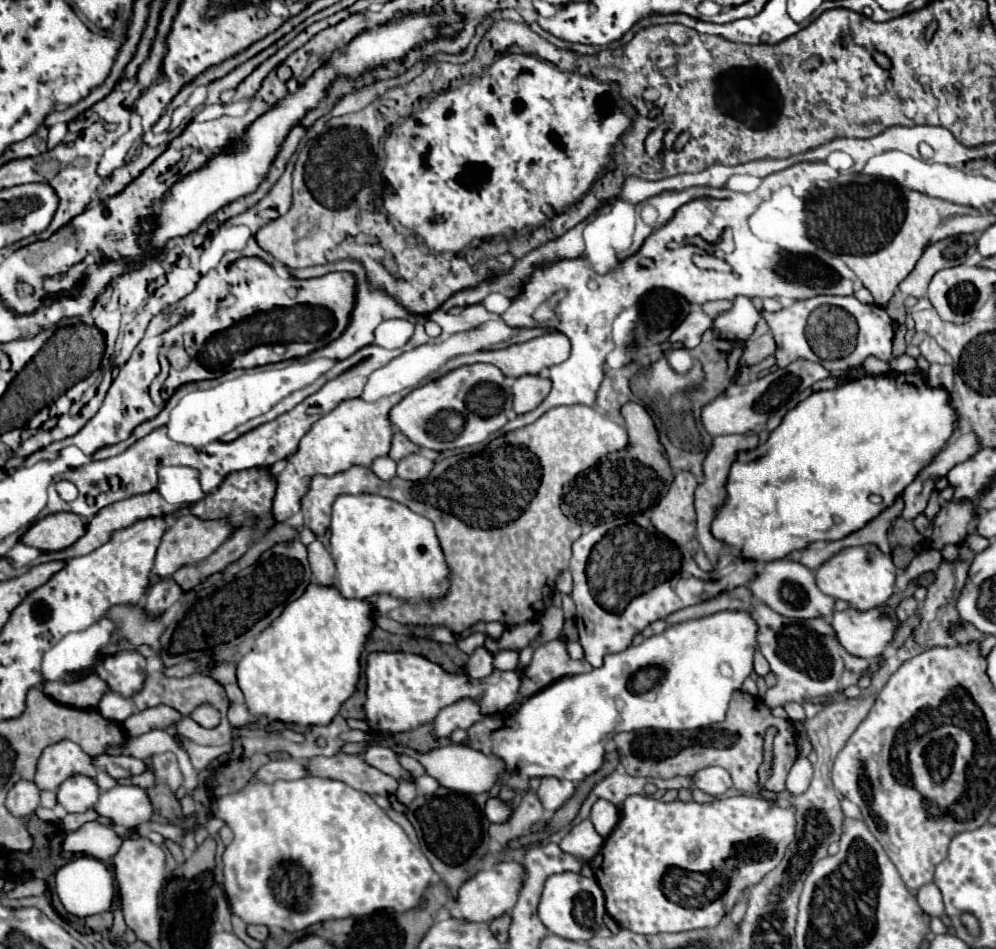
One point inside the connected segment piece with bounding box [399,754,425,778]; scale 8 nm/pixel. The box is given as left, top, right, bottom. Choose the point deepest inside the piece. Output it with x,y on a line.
413,765

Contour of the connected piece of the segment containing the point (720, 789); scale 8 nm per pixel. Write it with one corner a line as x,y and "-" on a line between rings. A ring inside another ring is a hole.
711,766
711,768
699,770
693,776
693,782
695,782
695,786
699,790
703,790
705,794
711,794
711,796
721,796
733,786
729,772
719,768
719,766

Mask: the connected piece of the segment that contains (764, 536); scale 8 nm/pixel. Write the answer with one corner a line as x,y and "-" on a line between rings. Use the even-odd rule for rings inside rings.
911,372
911,374
885,374
885,376
863,376
845,384
839,384
835,390
821,390
821,392
813,392
809,398
805,398
803,402
799,402
793,410
789,410
783,418
783,422
771,432
769,440
761,446
757,446
755,450
749,452
741,452
735,460
735,464
731,466
729,472
729,480
727,480
727,502
721,506
721,510
717,512
711,530
713,536
723,540
729,546
737,546
741,550
743,558
749,560
757,560
757,562
771,562
771,560
779,560
785,558
789,552
793,550
801,550
811,542
817,540
841,540
843,536
849,536
851,532
861,530
869,520
873,520
875,516
879,516
881,510
889,508
897,496
903,494
903,490
907,488
907,484
911,484
911,480
915,480
915,476
941,452
941,448
945,446
945,442
951,438
951,434
957,428
957,412
951,406
951,396
943,386
929,386
923,374
-
877,494
881,496
881,504
873,504
869,502
869,496

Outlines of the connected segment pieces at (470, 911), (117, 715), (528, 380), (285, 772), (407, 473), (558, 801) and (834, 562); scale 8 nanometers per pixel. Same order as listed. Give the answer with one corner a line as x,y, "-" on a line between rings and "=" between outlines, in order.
499,862
493,870
477,872
469,882
465,882
459,890
459,900
453,904
449,914
453,918
465,918
469,922
491,922
497,916
503,916
515,906
519,898
519,888
523,886
525,868
519,862
=
111,690
103,694
103,700
99,700
97,708
103,712
103,716
111,716
111,720
125,720
131,716
131,700
=
529,374
529,376
517,378
511,390
513,390
515,414
525,414
525,412
535,410
545,400
545,396
551,390
551,380
=
293,758
267,762
263,768
259,768
255,778
263,780
265,784
271,784
275,780
299,780
299,778
307,776
305,762
307,760
293,760
=
411,454
407,458
403,458
399,464
397,464
397,476
403,478
403,480
423,480
427,478
427,474
431,472
433,468
433,462
419,456
419,454
=
543,776
537,788
537,796
541,798
545,810
553,814
565,800
569,800
575,792
575,784
569,780
559,780
551,776
=
855,546
841,550
825,564
821,564
815,576
817,576
817,586
823,594
845,600
851,604
851,608
871,610
885,604
893,594
895,568
891,556
883,554
877,546

